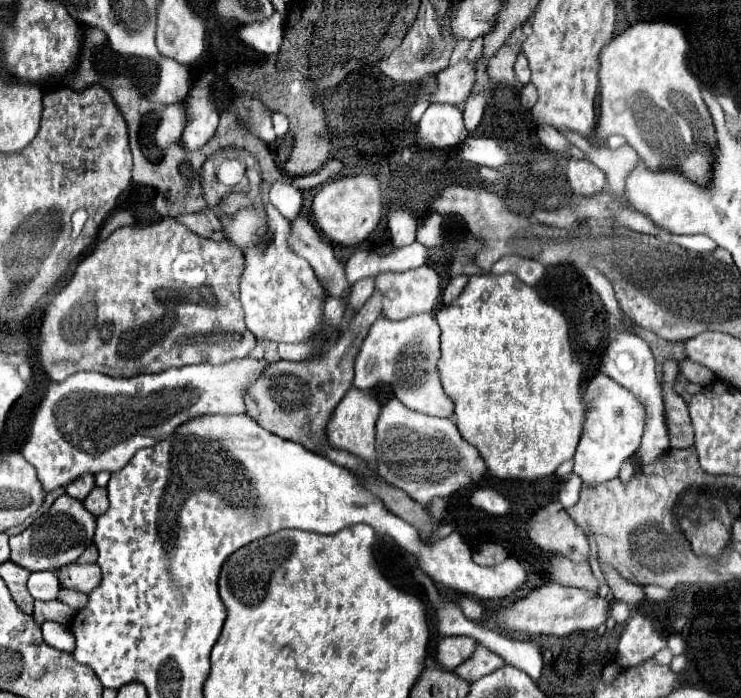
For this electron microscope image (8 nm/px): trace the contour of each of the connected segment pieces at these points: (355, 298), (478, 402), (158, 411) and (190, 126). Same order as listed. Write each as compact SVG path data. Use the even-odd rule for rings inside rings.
M362 278L358 280L354 286L352 286L352 292L350 292L350 304L354 308L360 308L374 292L374 278Z
M488 272L488 274L470 276L464 292L452 304L438 308L436 320L442 328L442 356L440 356L438 370L440 370L440 378L442 378L446 394L456 404L454 414L456 414L456 424L458 424L460 434L480 450L480 456L486 460L490 474L496 478L502 478L502 480L538 480L538 478L552 476L562 462L566 462L574 456L576 444L578 444L580 432L582 432L582 420L584 420L582 394L580 394L582 364L578 360L574 360L574 354L570 348L570 336L568 336L568 322L566 322L564 314L551 303L542 300L535 288L520 282L520 278L516 278L514 274L496 276L496 274Z
M242 358L226 364L200 364L200 366L182 366L164 370L160 374L140 374L136 378L112 378L100 372L76 372L64 382L52 382L46 398L36 409L32 421L30 438L22 450L24 458L36 468L38 480L46 494L72 484L80 474L98 474L98 472L116 472L122 470L130 458L148 446L174 434L176 426L204 416L204 414L246 414L244 394L256 374L268 370L268 360Z
M212 72L200 76L192 84L188 98L184 101L187 123L182 132L182 144L188 150L204 146L204 142L214 136L216 126L219 125L220 113L212 98L212 80Z

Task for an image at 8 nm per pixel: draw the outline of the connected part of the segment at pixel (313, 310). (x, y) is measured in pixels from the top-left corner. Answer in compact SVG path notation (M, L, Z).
M266 206L266 232L260 236L256 244L244 248L244 272L240 276L240 302L246 314L248 330L260 340L272 342L290 342L290 344L310 344L314 356L322 356L342 334L342 330L332 330L328 322L324 322L324 302L326 292L320 280L316 278L312 266L306 258L298 256L290 246L290 222L272 206Z

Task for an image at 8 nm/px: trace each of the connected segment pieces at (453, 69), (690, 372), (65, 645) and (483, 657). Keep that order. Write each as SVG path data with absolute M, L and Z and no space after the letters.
M462 60L458 64L448 66L446 70L438 72L436 78L438 78L438 90L430 102L464 106L466 98L470 96L474 84L476 84L476 64Z
M686 360L686 362L680 366L680 370L682 370L682 374L684 374L690 382L700 384L700 386L710 386L712 382L718 380L718 376L716 376L710 368L704 368L704 366L700 366L700 364L694 364L692 360Z
M48 620L42 624L42 632L44 632L46 644L64 652L72 652L72 634L68 632L68 626Z
M478 644L476 646L476 652L466 662L462 662L454 670L454 674L460 676L460 678L464 678L466 682L476 682L478 678L490 674L498 666L504 666L504 660L498 654L494 654L488 648L484 648L482 644Z

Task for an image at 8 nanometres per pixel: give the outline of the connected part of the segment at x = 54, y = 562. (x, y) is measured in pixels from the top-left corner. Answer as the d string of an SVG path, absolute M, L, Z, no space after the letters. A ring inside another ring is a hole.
M62 494L52 504L52 508L38 520L34 520L22 534L10 536L10 550L12 550L10 560L32 572L62 568L70 562L76 562L76 558L92 542L94 530L96 530L96 516L90 514L80 500Z

